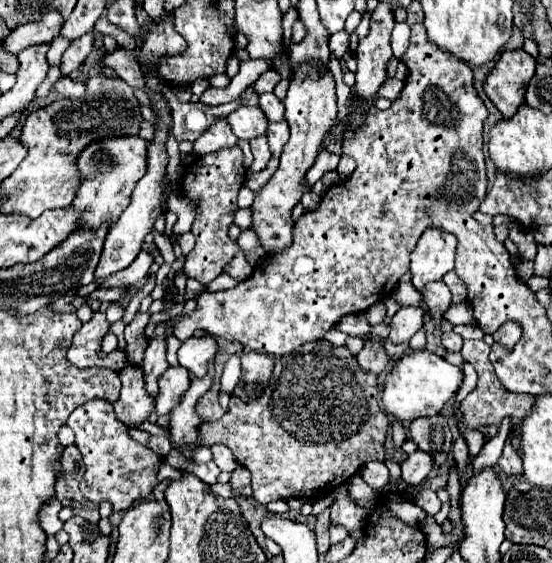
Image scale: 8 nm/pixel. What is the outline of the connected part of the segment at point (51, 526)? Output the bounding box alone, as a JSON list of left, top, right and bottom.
[39,495,63,535]

